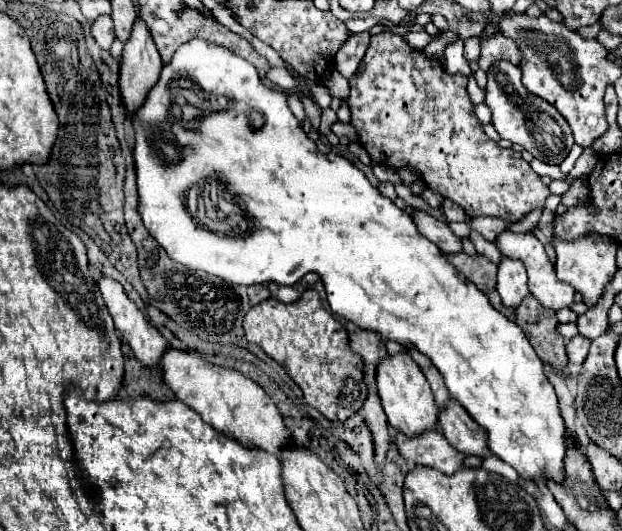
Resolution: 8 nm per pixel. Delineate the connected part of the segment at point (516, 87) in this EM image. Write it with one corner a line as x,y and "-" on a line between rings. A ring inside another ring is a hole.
496,61
488,69
488,85
486,85
486,103
492,109
492,125
500,133
502,139
510,143
522,145
532,157
542,159
550,165
560,165
574,145
574,137
566,119
546,101
536,95
530,95
520,81
520,67
508,61

